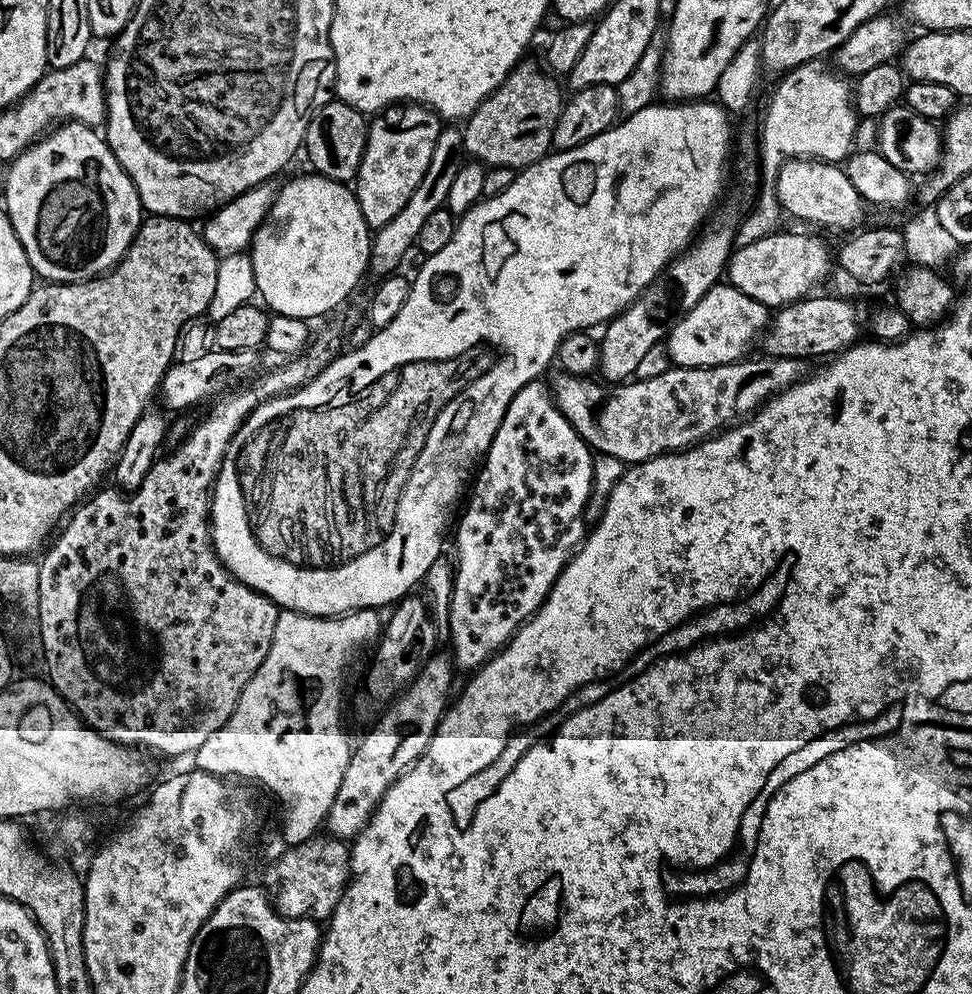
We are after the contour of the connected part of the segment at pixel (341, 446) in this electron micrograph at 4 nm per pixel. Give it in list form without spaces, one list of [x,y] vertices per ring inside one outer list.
[[[712,102],[650,103],[582,146],[574,146],[565,152],[553,151],[529,168],[519,169],[514,182],[510,182],[502,194],[479,200],[457,219],[454,238],[450,238],[438,254],[427,257],[423,261],[425,264],[417,270],[416,280],[414,276],[406,302],[402,310],[398,310],[394,322],[375,329],[364,346],[341,351],[310,383],[259,404],[234,434],[216,474],[216,483],[212,485],[212,547],[230,575],[270,598],[280,609],[307,616],[343,616],[345,612],[356,612],[359,608],[380,610],[383,604],[395,605],[409,595],[415,589],[412,587],[423,581],[434,561],[441,559],[444,531],[448,523],[449,528],[453,523],[454,513],[461,507],[462,497],[478,465],[488,455],[488,447],[514,394],[518,394],[522,386],[543,377],[540,375],[554,364],[560,344],[571,332],[592,330],[595,324],[607,325],[609,320],[644,295],[644,291],[692,243],[702,225],[713,215],[712,207],[724,192],[724,163],[730,160],[728,147],[732,144],[732,128],[728,125],[729,113],[719,103],[708,103]]]

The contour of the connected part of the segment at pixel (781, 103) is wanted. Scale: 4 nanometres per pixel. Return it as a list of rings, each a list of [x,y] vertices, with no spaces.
[[[812,60],[777,79],[780,81],[764,108],[764,125],[758,135],[759,151],[773,166],[786,160],[844,162],[853,151],[858,123],[854,92],[843,75],[829,68],[820,60]]]

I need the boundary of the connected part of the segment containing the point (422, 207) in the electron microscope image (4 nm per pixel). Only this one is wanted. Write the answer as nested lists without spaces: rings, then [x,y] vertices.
[[[444,126],[441,127],[438,134],[438,142],[434,142],[434,154],[430,158],[430,166],[426,166],[426,174],[422,182],[418,182],[418,190],[410,194],[410,202],[386,222],[386,226],[375,229],[372,236],[372,249],[368,259],[368,272],[376,275],[376,278],[391,276],[397,271],[396,268],[404,260],[404,255],[408,251],[413,251],[416,239],[418,238],[418,229],[434,214],[434,210],[445,207],[450,194],[450,185],[454,182],[454,174],[458,174],[460,165],[465,163],[466,153],[464,151],[464,133],[459,127]]]

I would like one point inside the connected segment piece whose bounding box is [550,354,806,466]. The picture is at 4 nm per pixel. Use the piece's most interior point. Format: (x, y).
(670, 411)

